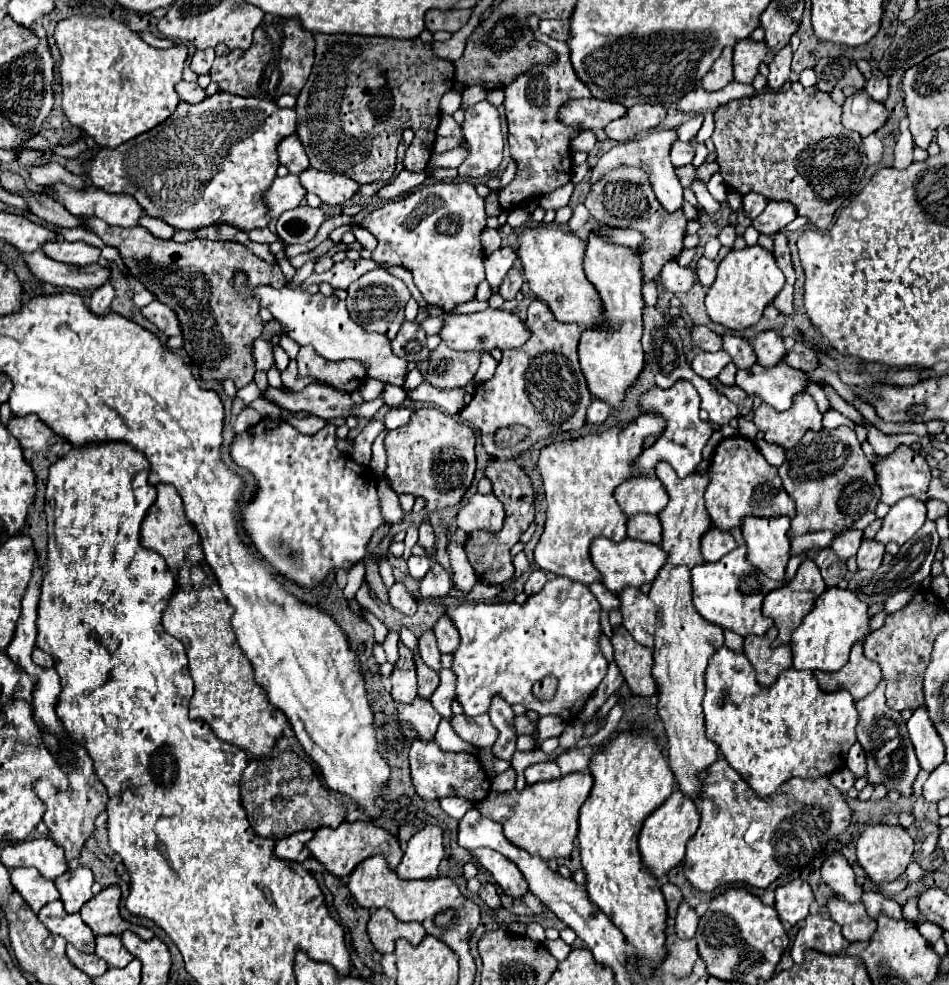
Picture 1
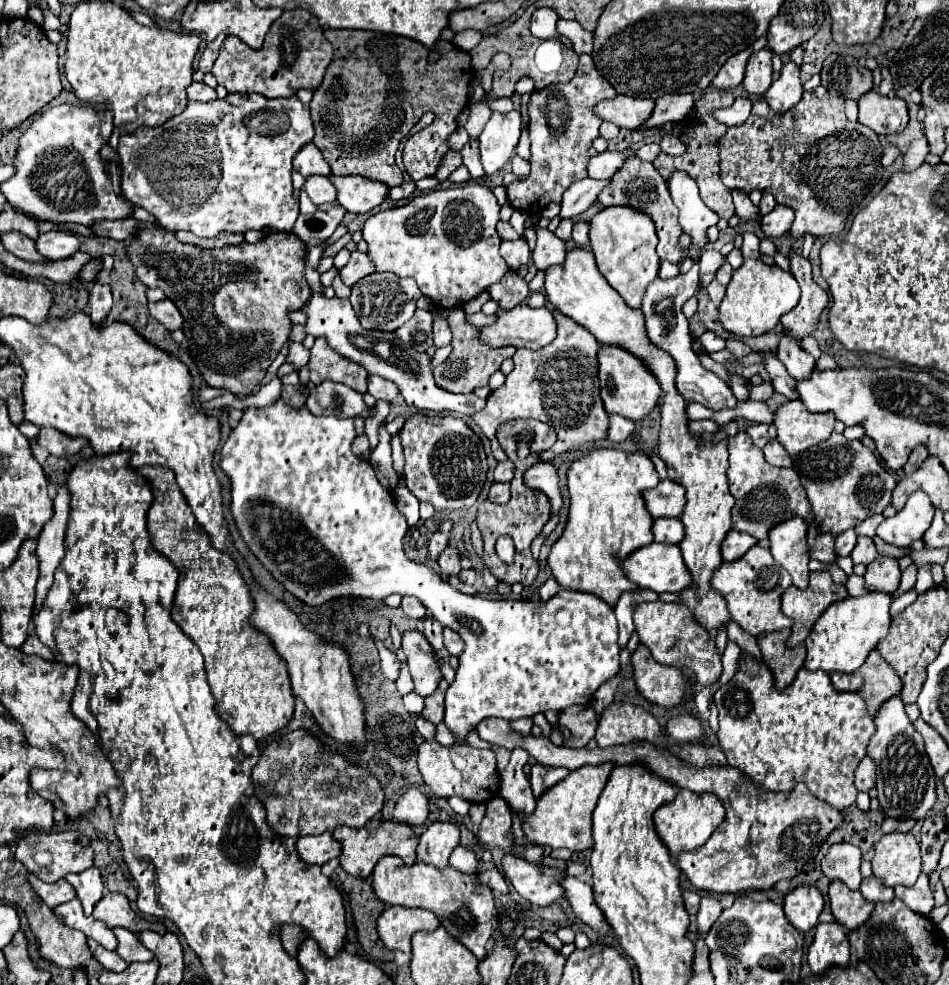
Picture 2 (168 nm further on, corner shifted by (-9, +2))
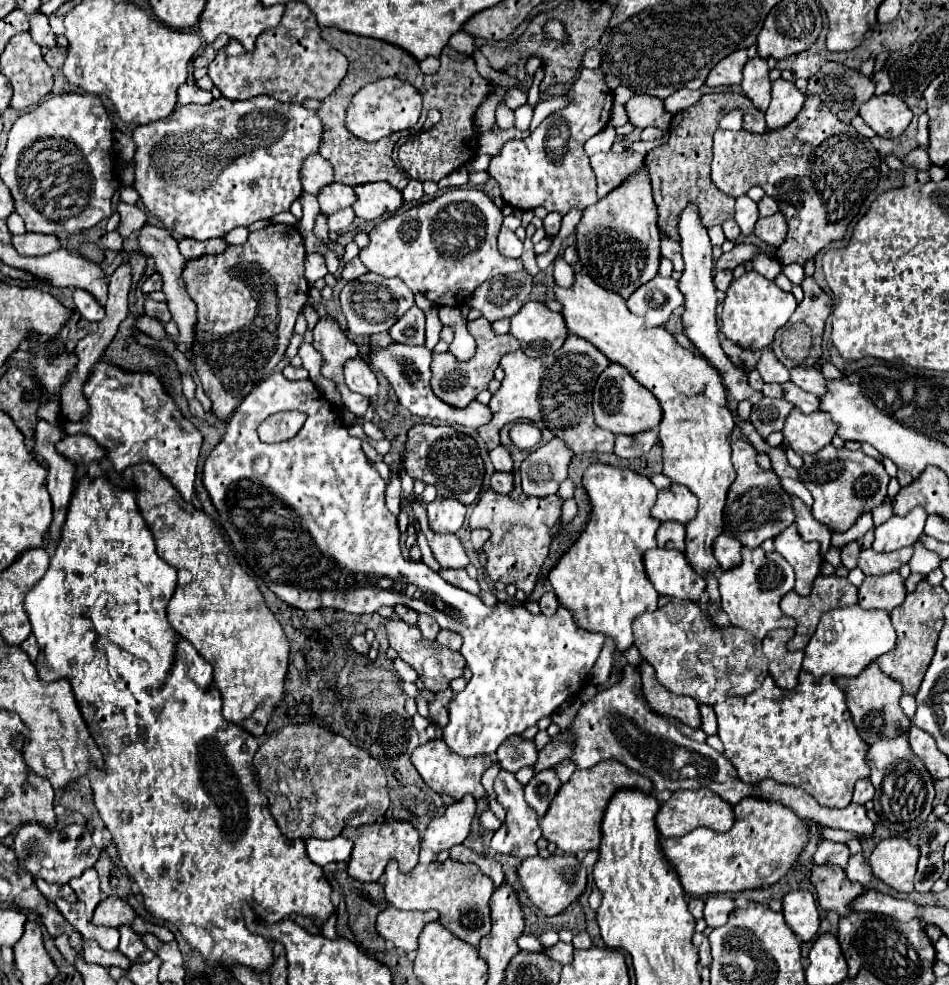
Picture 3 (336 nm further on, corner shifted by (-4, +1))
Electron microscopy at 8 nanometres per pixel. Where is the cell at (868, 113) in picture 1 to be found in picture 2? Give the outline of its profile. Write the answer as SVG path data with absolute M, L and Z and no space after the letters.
M871 90L861 96L859 104L859 122L877 134L897 134L903 132L909 116L907 116L907 104L893 96L881 96L879 92Z

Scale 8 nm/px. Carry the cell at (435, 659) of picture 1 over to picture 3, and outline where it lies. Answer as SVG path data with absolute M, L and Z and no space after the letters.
M424 613L418 617L418 629L422 631L424 639L428 639L428 641L434 641L436 635L438 635L438 631L440 631L438 623L430 615L424 615Z

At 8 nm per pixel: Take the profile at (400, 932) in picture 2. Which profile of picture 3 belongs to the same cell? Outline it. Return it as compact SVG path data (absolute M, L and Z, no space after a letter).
M388 907L378 915L376 929L386 941L394 943L404 953L410 953L418 949L418 935L422 933L424 925L436 919L438 919L436 911L422 913L422 911L402 911L396 907Z

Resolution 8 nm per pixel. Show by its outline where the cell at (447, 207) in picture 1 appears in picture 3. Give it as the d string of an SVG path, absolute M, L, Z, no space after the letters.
M452 189L376 225L360 259L372 273L400 277L414 293L422 291L434 305L454 307L464 303L486 279L522 269L522 259L508 259L496 247L502 219L502 211L484 191Z

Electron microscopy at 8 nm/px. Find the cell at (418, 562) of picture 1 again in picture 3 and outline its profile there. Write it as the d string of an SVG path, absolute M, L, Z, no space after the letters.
M436 497L432 503L426 505L426 509L428 509L430 527L436 533L456 533L458 521L460 521L460 527L464 525L466 505L456 501L456 499Z

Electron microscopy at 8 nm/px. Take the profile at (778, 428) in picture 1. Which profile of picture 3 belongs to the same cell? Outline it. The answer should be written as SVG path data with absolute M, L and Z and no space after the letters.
M794 409L788 415L782 433L798 455L806 455L806 453L812 455L832 441L836 429L838 429L836 423L824 411L804 415L800 409Z

